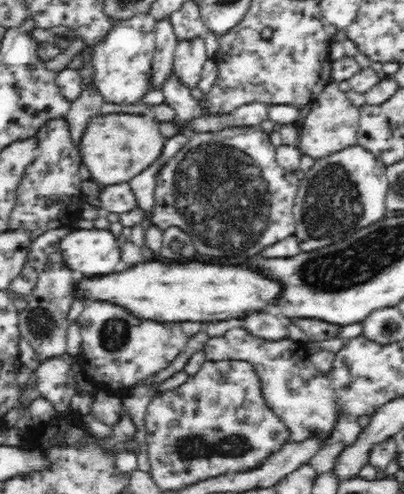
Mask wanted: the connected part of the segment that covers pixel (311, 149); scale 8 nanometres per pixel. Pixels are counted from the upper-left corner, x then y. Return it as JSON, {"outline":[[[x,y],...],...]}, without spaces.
{"outline":[[[336,81],[324,85],[316,100],[309,105],[306,115],[301,118],[301,132],[297,148],[315,160],[332,155],[337,151],[357,144],[360,110],[350,103],[348,95],[340,91]]]}

